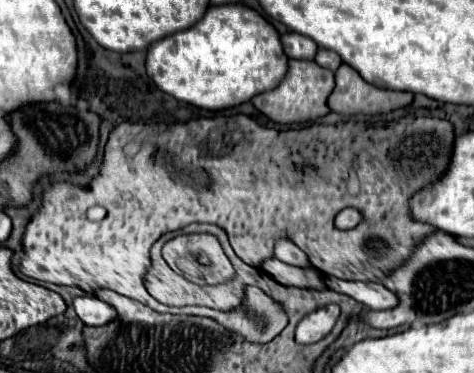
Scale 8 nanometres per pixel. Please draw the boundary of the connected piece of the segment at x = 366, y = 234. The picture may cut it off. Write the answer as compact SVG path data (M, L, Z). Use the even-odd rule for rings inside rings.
M247 115L201 117L187 123L173 123L169 127L121 123L109 133L101 171L89 181L87 187L79 187L67 181L53 181L45 185L41 207L31 215L23 229L23 263L19 265L19 273L29 281L71 285L83 289L85 293L111 289L159 313L209 317L223 325L227 331L245 337L249 343L267 343L265 335L275 329L277 313L285 309L275 299L261 295L257 287L247 287L245 291L247 307L255 307L255 323L251 323L241 311L221 313L207 307L167 307L157 303L147 291L143 291L143 275L151 265L151 245L167 231L181 229L191 223L213 223L225 229L233 251L241 255L247 265L261 265L265 259L273 257L275 237L287 235L301 251L305 251L309 263L321 273L347 281L379 281L379 275L387 275L395 263L403 263L403 259L411 255L411 239L419 239L419 235L435 231L433 227L423 227L423 223L411 223L411 219L407 219L407 195L411 195L415 187L423 187L423 183L431 183L431 179L443 175L449 163L453 137L453 125L445 119L433 117L405 117L387 123L385 127L347 121L337 125L307 125L303 129L285 131L261 127ZM129 145L131 159L125 153ZM299 163L311 163L313 167L319 167L323 175L319 175L319 171L299 173ZM349 179L355 179L355 189L351 189ZM93 205L103 205L107 209L107 217L103 221L95 223L87 219L87 209ZM345 207L359 209L365 219L355 229L339 231L333 225L333 219L339 209ZM369 239L383 239L383 243L389 245L371 255L371 249L367 247Z

